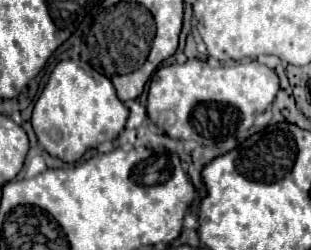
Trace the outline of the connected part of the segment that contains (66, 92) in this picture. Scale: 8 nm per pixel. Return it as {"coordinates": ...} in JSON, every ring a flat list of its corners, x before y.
{"coordinates":[[70,59,61,60,53,68,39,100,35,102,31,124,39,144,51,156,61,158,63,162,75,162,87,148,117,138,127,116,129,110,117,98,111,80,95,72,88,63]]}

